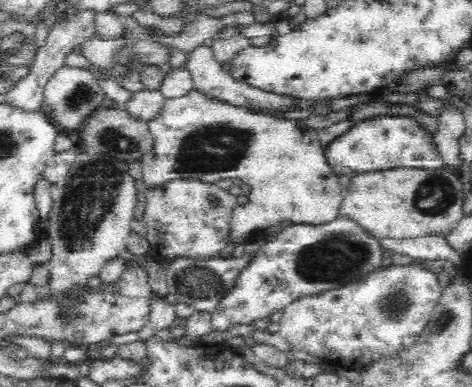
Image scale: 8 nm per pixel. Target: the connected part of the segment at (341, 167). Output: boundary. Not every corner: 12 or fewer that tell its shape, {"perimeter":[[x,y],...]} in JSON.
{"perimeter":[[408,116],[360,120],[324,153],[350,178],[446,167]]}

